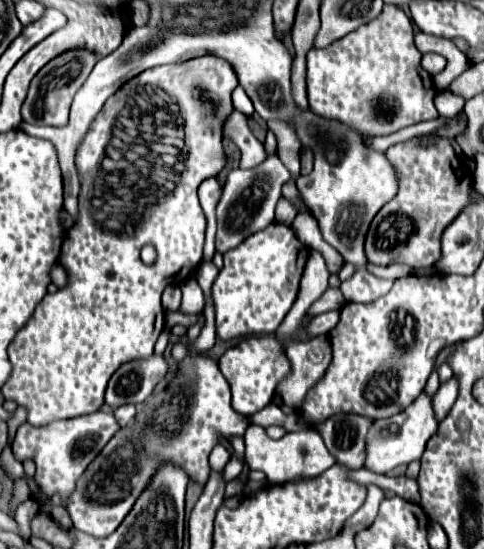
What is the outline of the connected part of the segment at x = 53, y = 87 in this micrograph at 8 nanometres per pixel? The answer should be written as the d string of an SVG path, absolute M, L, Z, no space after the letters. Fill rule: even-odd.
M71 49L71 53L75 53L75 55L61 53L59 57L51 59L51 61L33 77L31 87L29 87L29 93L27 93L27 99L25 99L23 107L21 107L23 121L27 121L27 123L31 123L31 125L51 125L51 127L63 127L63 125L67 125L71 101L73 101L75 93L81 89L81 85L85 83L85 79L89 77L89 73L93 71L93 67L95 67L95 63L97 63L97 55L91 53L89 49ZM71 59L75 59L77 67L79 67L79 63L81 63L81 69L75 71L75 75L69 79L69 83L61 85L59 79L63 77L63 75L61 75L63 71L59 71L59 69L71 69L71 65L73 65Z

